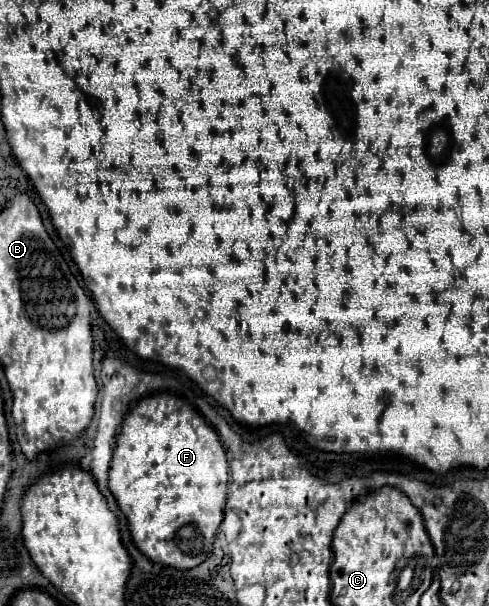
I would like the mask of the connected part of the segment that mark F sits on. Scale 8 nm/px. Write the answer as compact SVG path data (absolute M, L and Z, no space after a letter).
M155 394L143 398L129 410L121 434L117 436L117 448L109 468L109 490L129 520L135 546L151 562L191 570L211 554L215 534L225 514L227 482L229 472L225 448L211 424L207 424L191 404L169 394Z

